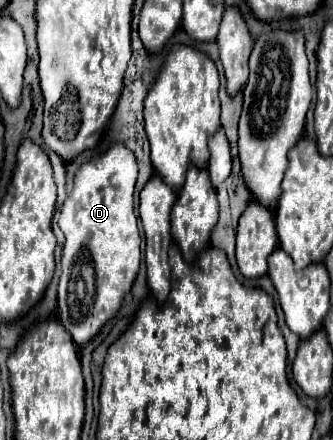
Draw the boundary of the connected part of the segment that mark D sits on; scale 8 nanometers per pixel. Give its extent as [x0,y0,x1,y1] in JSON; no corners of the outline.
[58,143,140,347]

